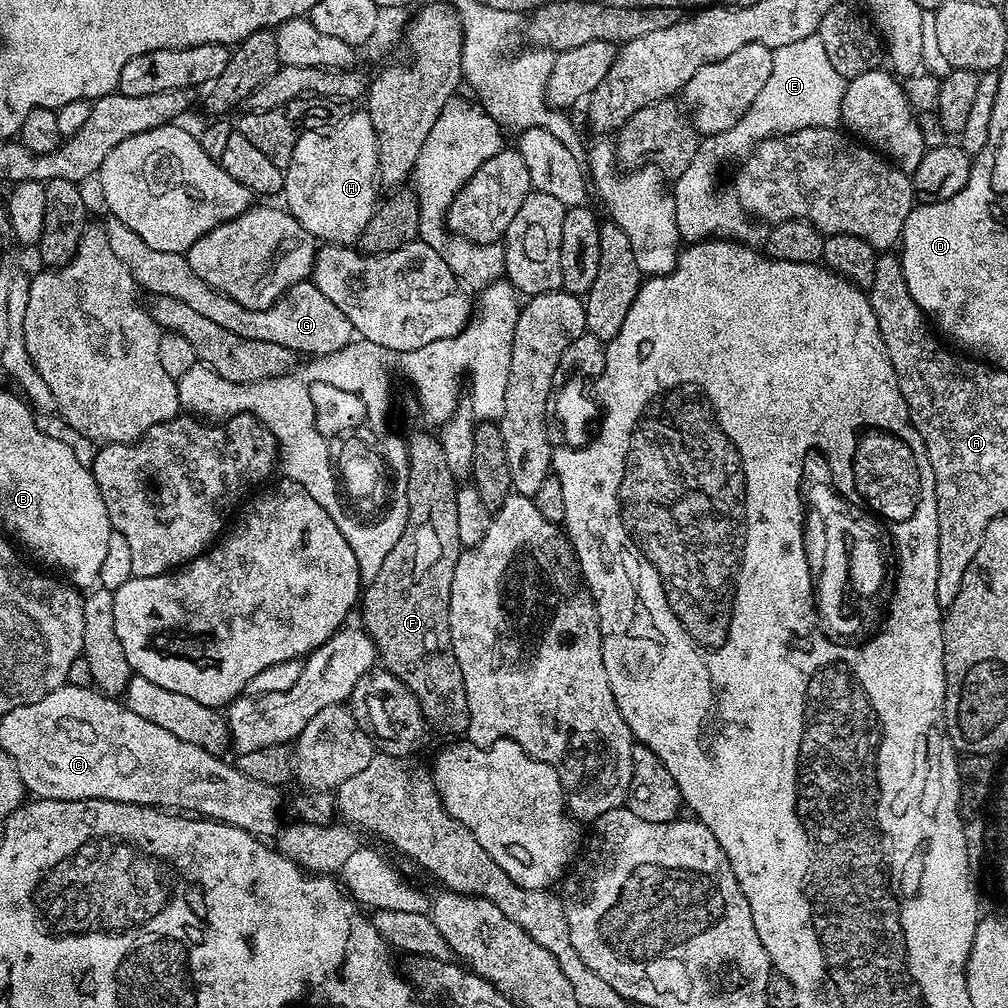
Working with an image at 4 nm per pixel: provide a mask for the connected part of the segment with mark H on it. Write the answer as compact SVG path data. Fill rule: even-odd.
M367 111L352 112L333 124L324 124L321 128L309 127L301 131L294 146L294 154L288 167L284 169L283 203L292 217L317 241L326 244L355 245L366 222L376 212L378 203L378 138L374 134L374 122L370 122Z

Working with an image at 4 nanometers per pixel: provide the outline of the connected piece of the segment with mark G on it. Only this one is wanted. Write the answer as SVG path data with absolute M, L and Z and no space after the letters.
M109 219L107 223L110 250L114 250L114 255L122 261L126 270L130 270L143 291L145 288L155 297L178 298L178 302L186 302L186 306L192 307L197 314L212 319L225 330L234 330L234 334L242 338L250 338L254 342L274 342L304 358L329 356L345 348L354 339L350 318L346 318L346 314L342 314L342 310L338 310L338 306L334 306L334 302L330 302L330 298L326 298L326 294L322 294L322 290L318 290L311 279L290 286L268 308L247 308L202 282L202 278L198 278L198 274L190 270L185 253L154 250L154 246L146 246L146 242L142 242L142 238L138 238L138 234L130 230L130 226L113 219Z

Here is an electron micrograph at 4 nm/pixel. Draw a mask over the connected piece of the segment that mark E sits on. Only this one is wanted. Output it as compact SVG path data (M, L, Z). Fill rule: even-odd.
M819 35L802 38L802 42L790 42L790 46L775 49L771 56L770 78L766 78L762 94L750 102L750 110L746 110L730 130L703 137L690 166L675 177L674 206L681 241L698 244L702 240L731 238L759 249L766 242L769 225L749 216L735 195L716 196L716 167L723 160L743 161L760 141L772 136L785 136L803 128L836 128L840 124L846 80L830 66Z

